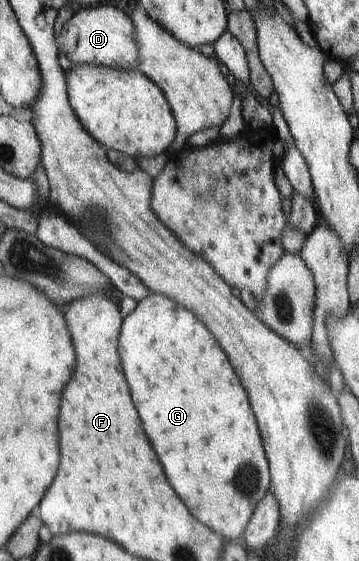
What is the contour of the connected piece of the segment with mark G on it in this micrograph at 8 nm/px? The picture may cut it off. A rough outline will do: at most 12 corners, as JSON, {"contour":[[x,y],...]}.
{"contour":[[153,292],[119,360],[167,482],[241,541],[270,490],[249,397]]}

